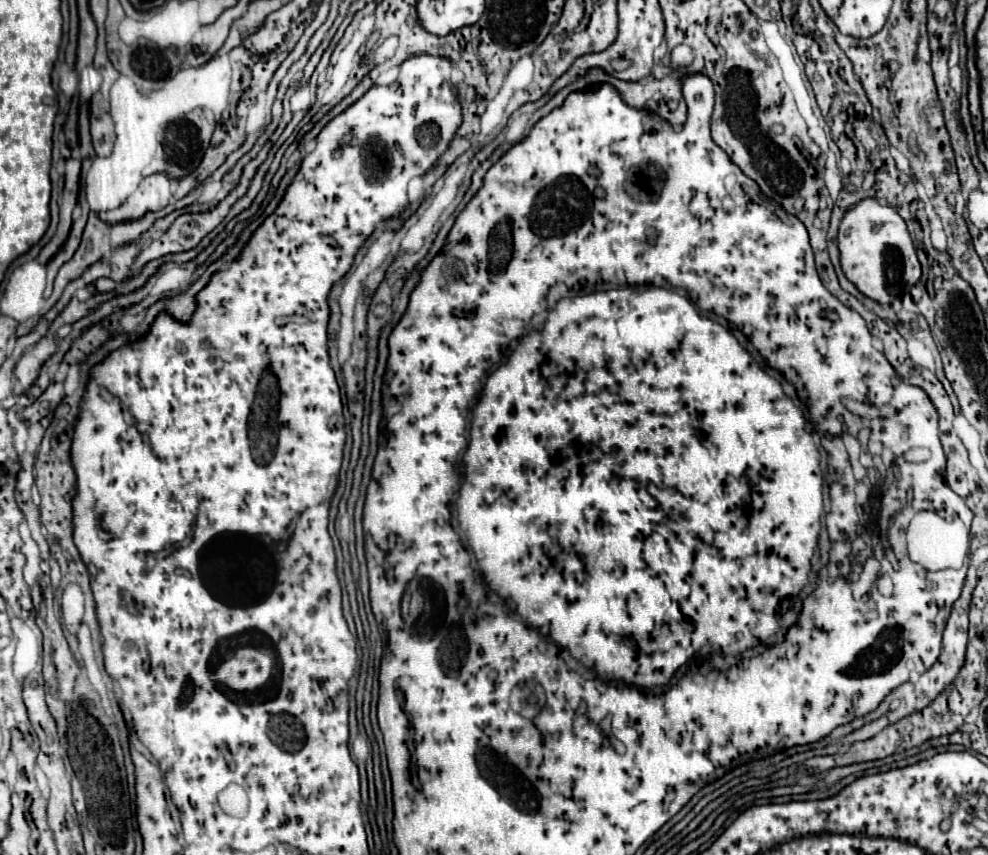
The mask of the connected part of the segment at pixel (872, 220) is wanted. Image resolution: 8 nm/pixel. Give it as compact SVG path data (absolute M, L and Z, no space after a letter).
M863 199L845 213L839 225L839 251L847 279L879 303L891 303L921 279L921 265L905 221L895 207L881 205L877 199Z

